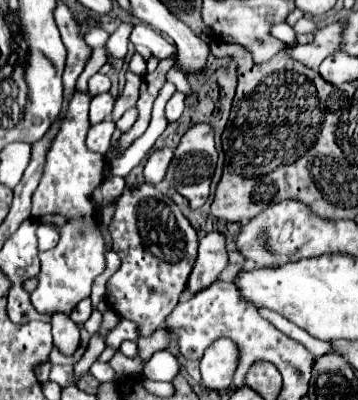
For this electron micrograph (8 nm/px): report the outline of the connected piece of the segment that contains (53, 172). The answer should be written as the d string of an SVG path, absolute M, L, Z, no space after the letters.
M75 92L67 110L67 116L61 122L61 130L51 144L47 154L47 164L43 178L33 192L31 220L39 224L53 224L59 228L61 238L53 250L41 252L41 272L37 276L39 284L31 292L31 302L39 312L53 314L71 310L91 294L93 280L105 270L105 240L97 224L97 208L91 200L93 190L103 182L103 170L107 158L87 150L85 138L89 132L89 102L91 96Z

